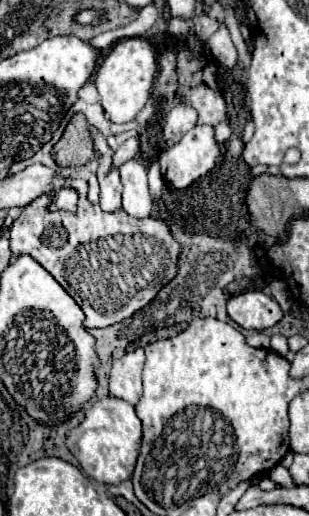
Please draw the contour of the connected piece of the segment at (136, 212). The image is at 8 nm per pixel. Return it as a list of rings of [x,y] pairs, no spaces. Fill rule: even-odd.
[[[130,159],[124,165],[120,165],[120,177],[124,185],[122,193],[122,207],[132,217],[144,217],[152,213],[152,195],[148,191],[148,179],[146,169],[140,161]]]

